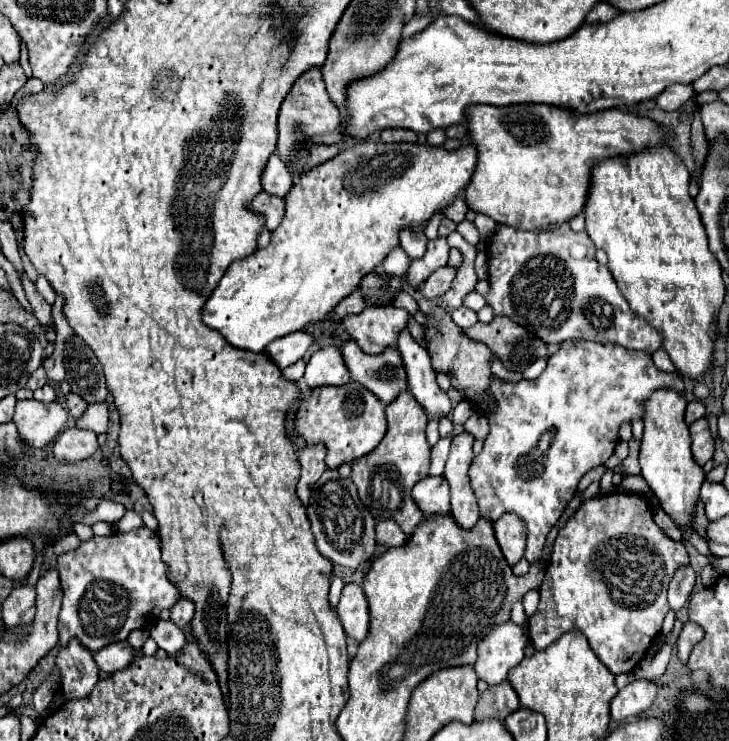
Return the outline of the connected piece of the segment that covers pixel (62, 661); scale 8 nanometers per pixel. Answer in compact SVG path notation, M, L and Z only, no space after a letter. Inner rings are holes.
M68 644L68 648L60 648L60 654L56 658L56 664L62 672L62 694L66 700L78 700L78 698L88 698L94 684L98 682L98 668L94 662L92 652L84 652L84 648L80 648L80 644Z

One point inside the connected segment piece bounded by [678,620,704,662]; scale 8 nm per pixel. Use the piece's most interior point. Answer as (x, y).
(691, 634)

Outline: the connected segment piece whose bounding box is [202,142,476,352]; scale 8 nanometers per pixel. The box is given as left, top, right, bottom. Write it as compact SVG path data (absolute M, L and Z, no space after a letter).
M356 142L352 146L348 146L346 150L342 150L338 156L334 156L332 160L312 168L310 172L302 174L298 178L298 182L294 182L292 190L288 192L288 196L284 196L284 218L280 222L280 226L272 232L272 238L270 238L270 244L264 248L264 250L256 250L254 254L242 258L242 260L236 260L234 264L228 266L224 278L218 282L218 288L212 290L212 294L208 296L206 304L204 304L204 310L202 310L202 322L220 332L228 344L236 346L236 348L242 348L242 350L252 350L252 352L262 352L272 340L284 336L284 334L292 334L292 332L298 332L302 330L306 324L312 324L312 322L320 322L328 312L332 312L332 308L348 294L352 294L362 276L372 272L396 246L398 246L398 230L400 228L416 228L416 230L424 230L426 222L432 218L432 214L444 210L446 206L452 204L452 200L462 194L462 190L468 186L470 182L470 176L474 172L474 166L476 166L476 148L472 144L468 146L462 146L454 152L448 152L444 148L434 148L434 146L428 146L428 144L384 144L384 142Z

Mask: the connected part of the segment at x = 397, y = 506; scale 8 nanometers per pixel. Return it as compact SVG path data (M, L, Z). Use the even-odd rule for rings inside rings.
M400 392L396 400L386 406L388 432L382 442L366 456L352 462L352 482L358 488L360 500L372 512L376 520L392 518L406 536L410 536L420 524L422 516L416 508L410 490L416 482L426 478L430 466L430 446L426 442L426 424L424 412L410 396L410 392Z

